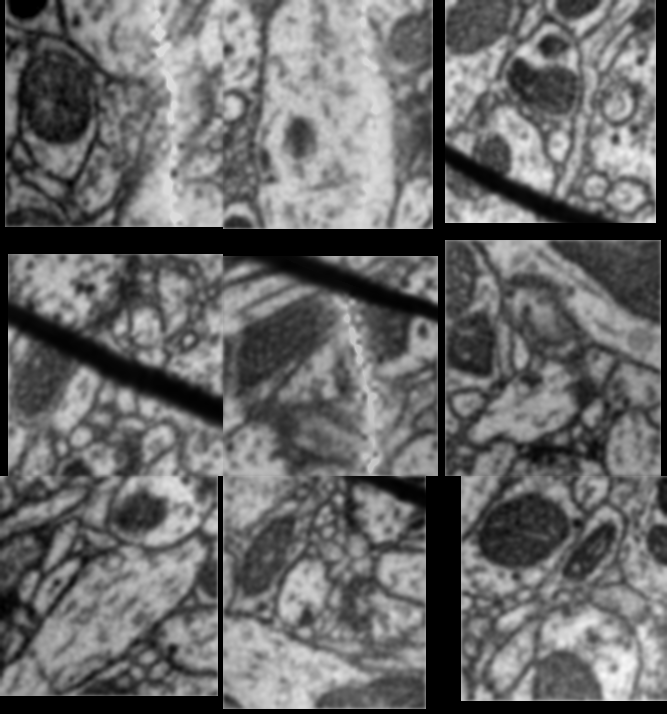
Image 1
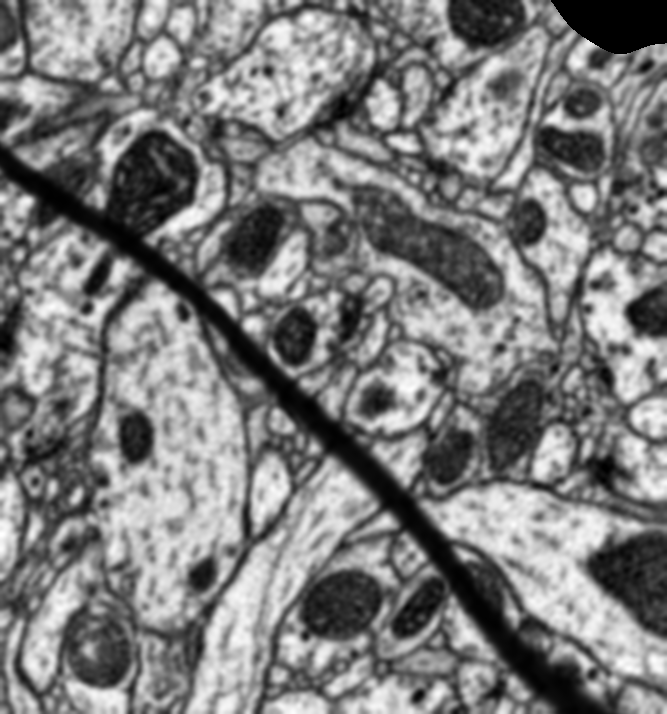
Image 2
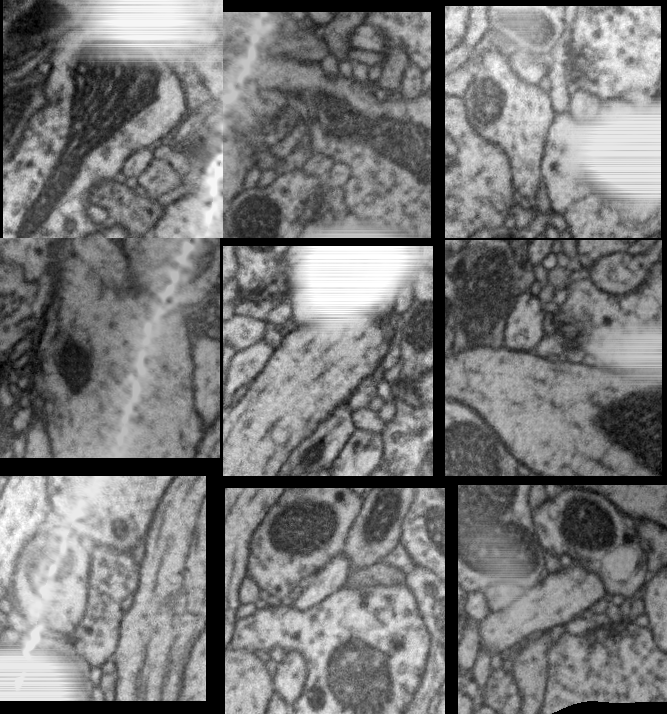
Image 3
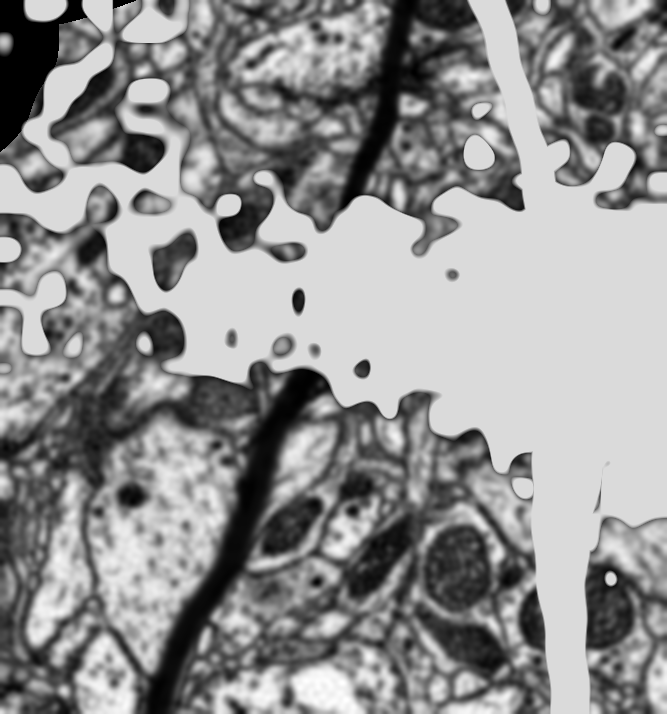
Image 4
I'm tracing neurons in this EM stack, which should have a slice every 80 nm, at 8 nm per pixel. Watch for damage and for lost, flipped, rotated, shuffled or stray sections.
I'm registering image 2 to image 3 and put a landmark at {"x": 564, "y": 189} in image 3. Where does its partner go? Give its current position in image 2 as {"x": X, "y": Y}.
{"x": 599, "y": 325}

